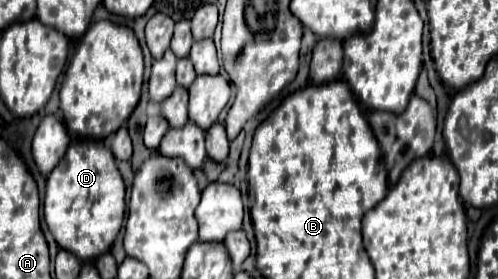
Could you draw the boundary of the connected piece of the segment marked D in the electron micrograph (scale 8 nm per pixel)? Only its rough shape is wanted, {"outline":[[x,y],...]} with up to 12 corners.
{"outline":[[102,140],[72,142],[44,218],[60,248],[110,250],[126,186]]}

